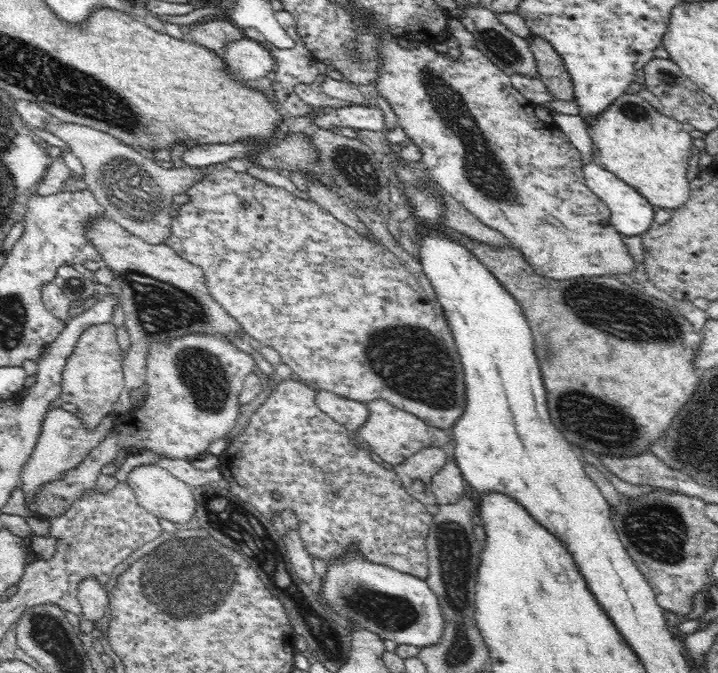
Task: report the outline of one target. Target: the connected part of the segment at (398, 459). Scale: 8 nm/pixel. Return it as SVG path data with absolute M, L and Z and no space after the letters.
M386 399L370 400L366 403L368 415L365 422L358 428L357 436L364 440L370 448L391 465L403 464L404 460L422 448L440 447L451 440L449 431L434 427L430 423L420 419L418 415L406 412L395 404L388 403Z

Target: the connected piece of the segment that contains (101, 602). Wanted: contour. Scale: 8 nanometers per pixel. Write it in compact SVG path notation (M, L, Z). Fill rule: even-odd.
M90 577L80 582L78 603L82 607L81 620L93 622L103 618L105 611L108 611L108 590L104 583L100 583L96 577Z

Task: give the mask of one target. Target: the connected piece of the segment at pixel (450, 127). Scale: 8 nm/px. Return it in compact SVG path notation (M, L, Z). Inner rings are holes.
M450 17L447 32L462 46L460 60L438 56L428 44L416 44L416 50L404 50L382 25L375 36L376 88L394 108L398 124L408 130L412 143L420 146L422 162L431 180L478 220L504 235L540 275L562 281L582 275L614 277L614 274L634 272L638 262L626 249L623 234L610 223L612 213L608 205L586 184L580 151L570 144L556 123L545 123L536 117L534 102L512 86L510 77L492 64L476 46L473 33L465 30L457 18Z

